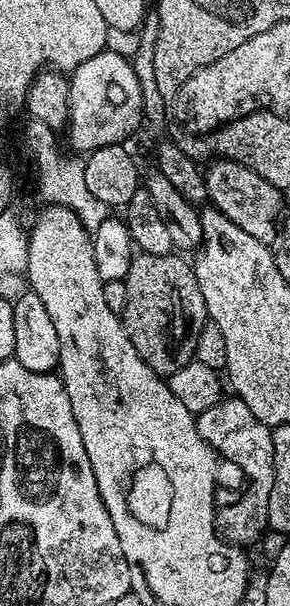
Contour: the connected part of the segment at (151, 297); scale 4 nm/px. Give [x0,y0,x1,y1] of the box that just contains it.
[120,252,208,376]

